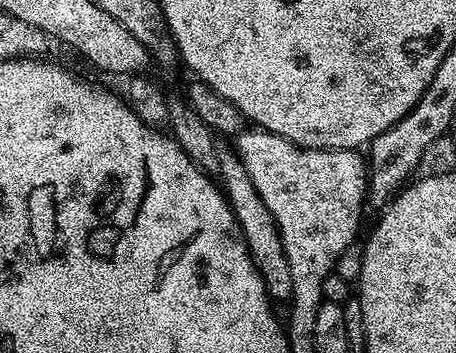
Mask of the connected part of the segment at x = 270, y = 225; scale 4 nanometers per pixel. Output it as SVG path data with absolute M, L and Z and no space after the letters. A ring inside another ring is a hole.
M236 155L221 156L219 180L223 185L229 206L237 219L237 225L241 227L241 232L245 236L247 250L263 278L270 301L288 301L293 295L293 275L291 266L287 266L287 254L283 250L283 242L275 218L271 218L271 210L267 210L267 206L263 206L263 198L259 198L247 170L241 165Z

